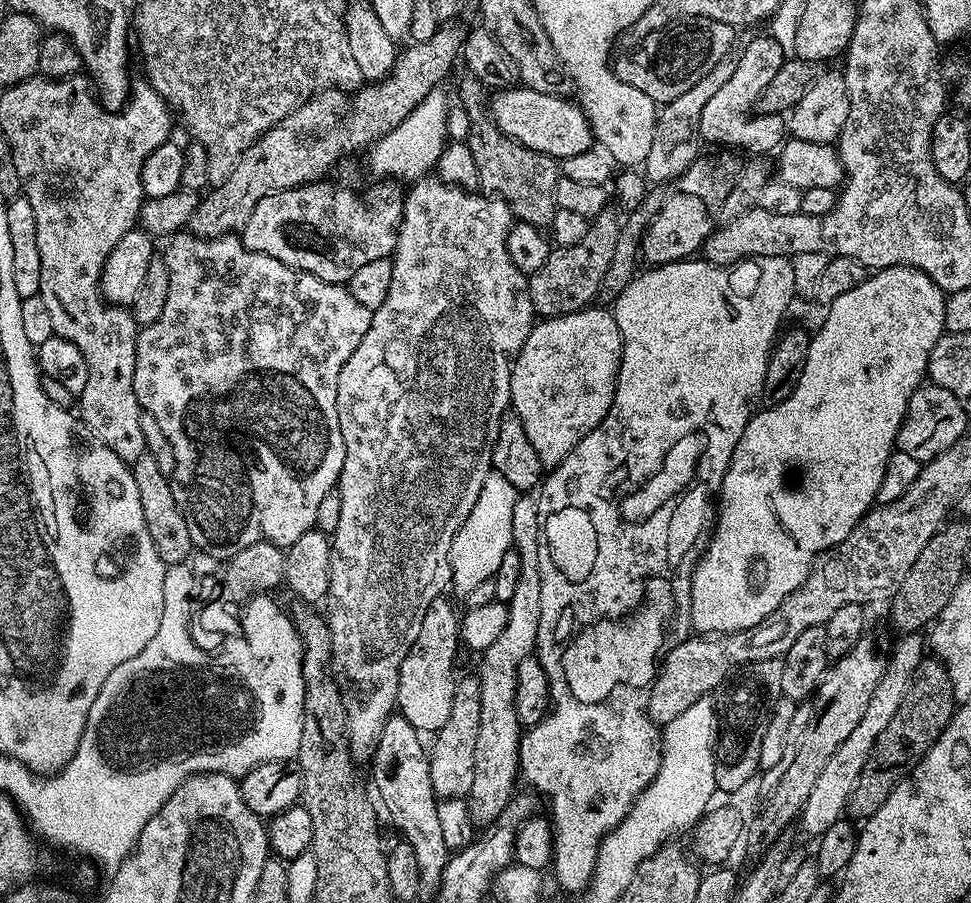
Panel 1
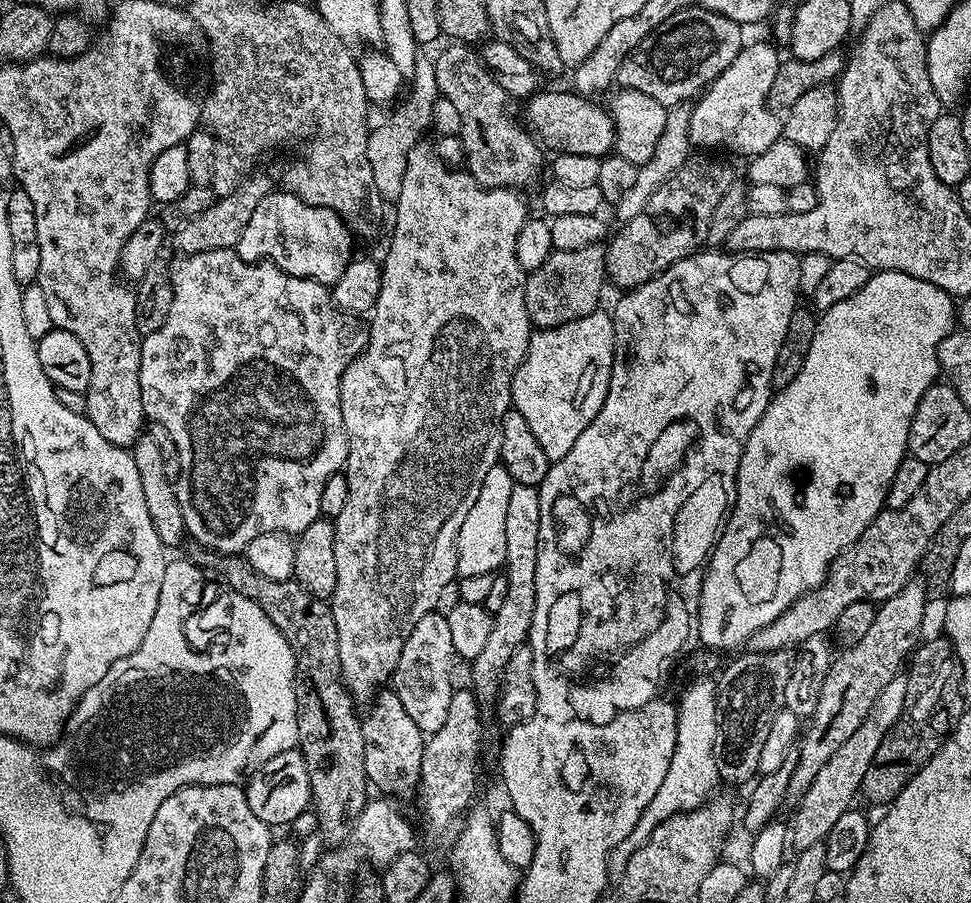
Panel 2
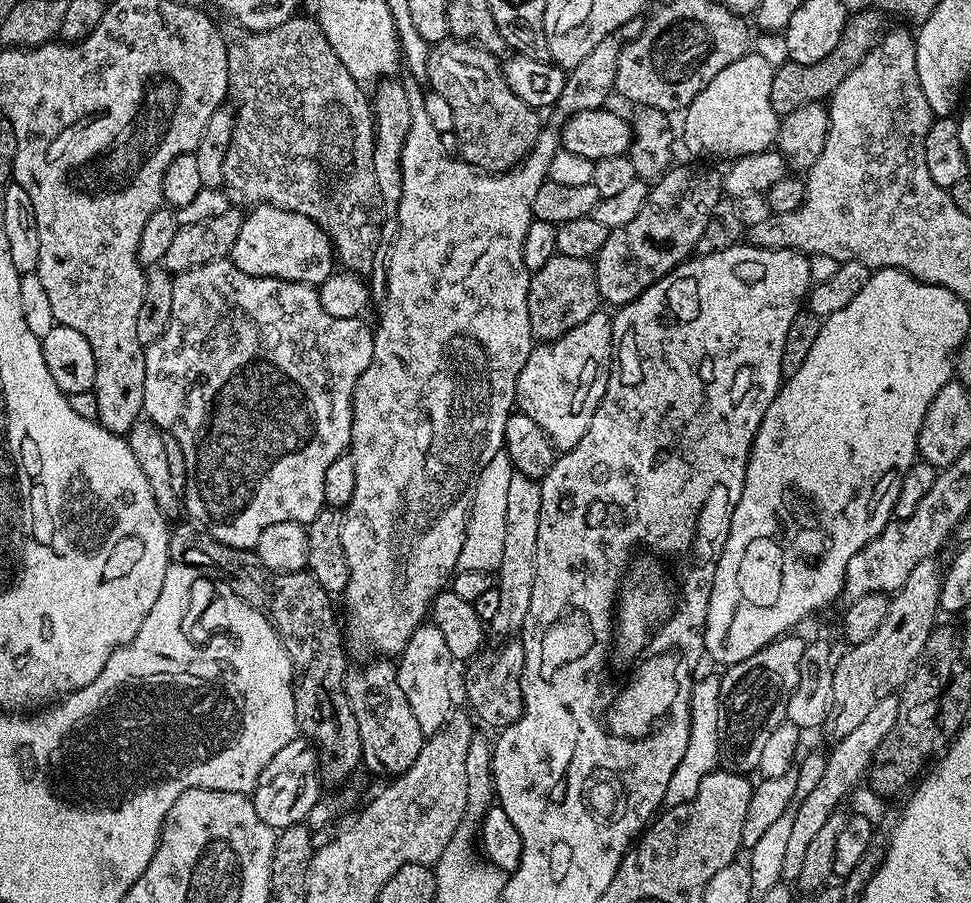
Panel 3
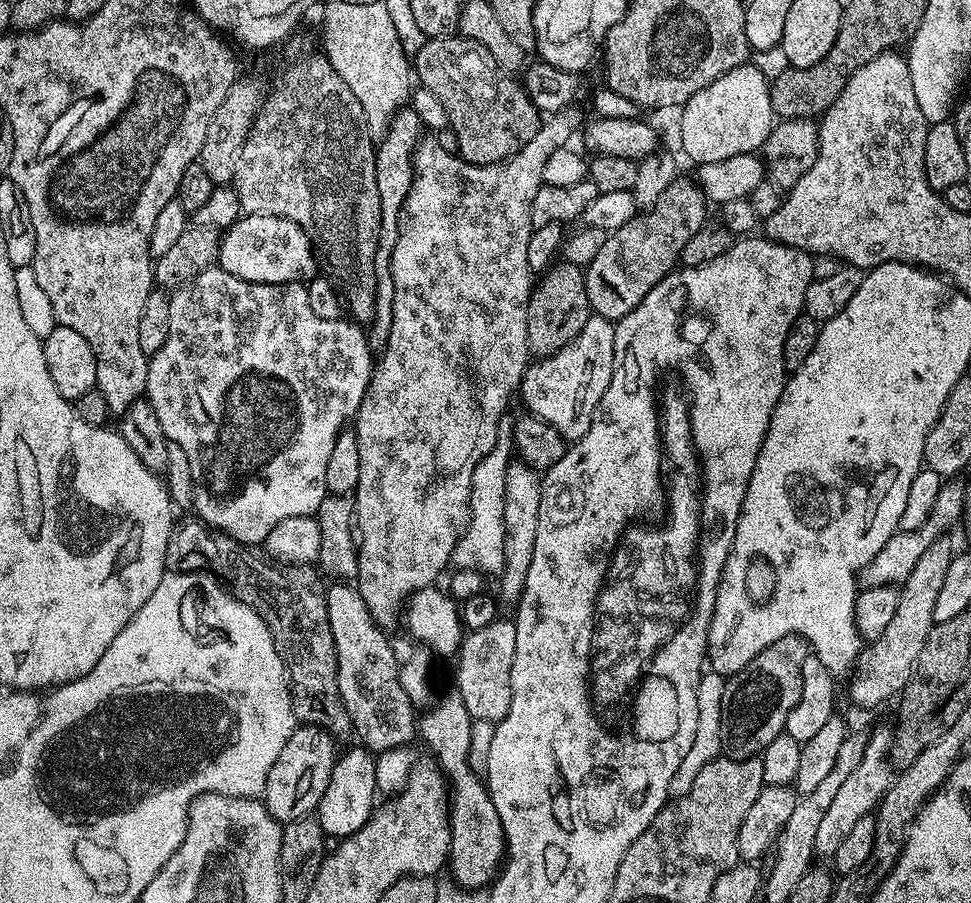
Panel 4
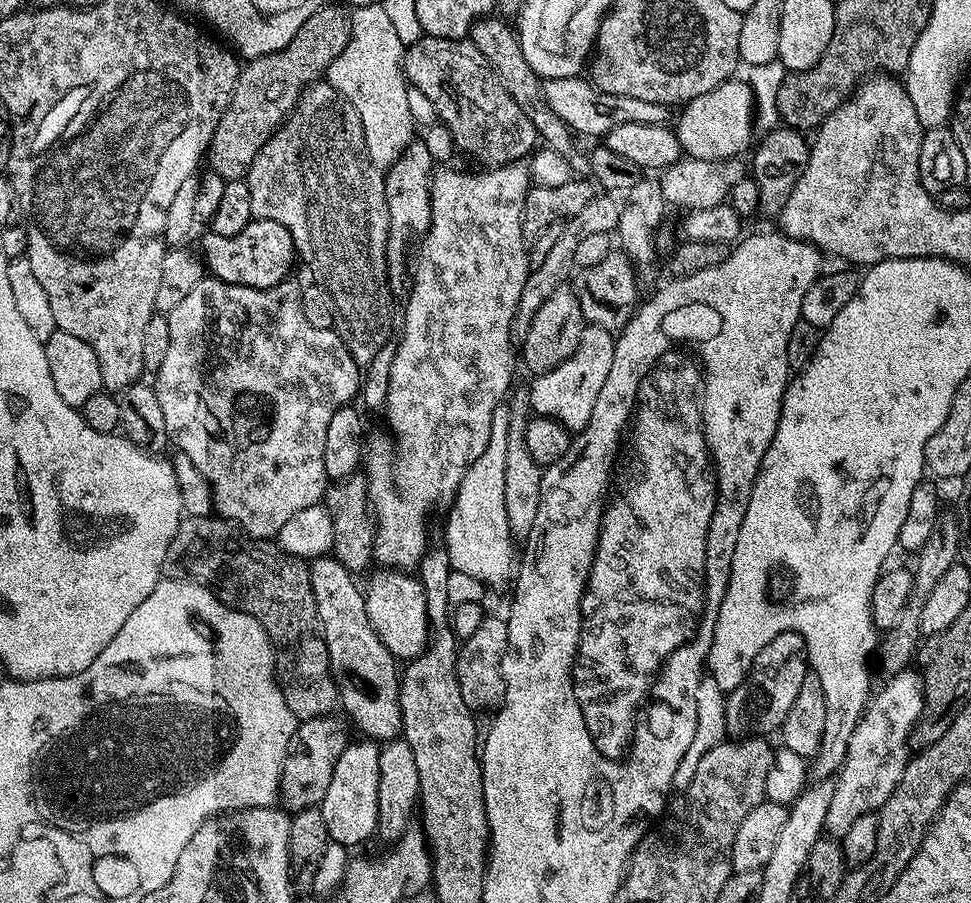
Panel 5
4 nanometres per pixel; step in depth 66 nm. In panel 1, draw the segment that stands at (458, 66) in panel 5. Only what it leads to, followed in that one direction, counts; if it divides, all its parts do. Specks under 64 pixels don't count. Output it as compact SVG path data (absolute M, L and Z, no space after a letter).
M467 78L468 80L464 80L460 84L460 98L458 98L459 103L464 106L466 110L466 114L469 115L470 118L470 132L467 138L466 143L470 148L470 154L474 156L474 163L477 167L478 178L479 178L479 187L483 189L485 193L488 194L498 194L501 200L504 200L510 206L510 210L512 211L513 217L516 220L525 220L526 222L530 222L535 228L539 228L541 230L547 229L549 225L551 225L552 219L554 218L554 214L556 213L556 199L554 198L554 194L552 191L554 190L554 186L560 181L560 177L562 175L561 169L558 167L557 161L553 160L551 156L547 156L546 154L542 154L538 150L530 150L526 146L522 146L522 142L518 142L514 138L510 138L506 135L505 132L498 127L498 125L492 121L492 113L490 111L489 105L486 103L486 96L484 100L484 92L486 93L485 85L481 84L479 80L475 78Z

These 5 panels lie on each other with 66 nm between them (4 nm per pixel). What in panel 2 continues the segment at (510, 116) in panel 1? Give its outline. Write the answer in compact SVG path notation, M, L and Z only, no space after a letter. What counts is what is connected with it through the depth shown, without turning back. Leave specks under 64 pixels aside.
M541 90L536 93L534 96L527 97L526 103L528 104L524 108L524 116L522 112L522 120L523 123L526 125L529 132L532 133L533 136L536 137L537 140L540 141L541 145L545 149L551 150L553 153L556 154L590 154L591 156L598 156L601 158L607 157L606 154L609 151L610 153L615 149L616 147L616 121L613 118L613 115L608 111L608 113L602 109L599 108L598 105L596 105L596 102L593 102L589 97L586 96L577 96L575 91L567 90L568 92L547 92L547 90Z

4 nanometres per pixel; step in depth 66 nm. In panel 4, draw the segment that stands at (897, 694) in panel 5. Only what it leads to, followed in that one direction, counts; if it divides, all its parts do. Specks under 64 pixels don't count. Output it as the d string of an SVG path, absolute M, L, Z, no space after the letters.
M880 728L871 737L867 737L862 760L858 762L850 778L842 782L838 795L830 801L830 807L826 809L826 815L814 837L814 850L817 857L831 858L838 850L838 846L848 837L850 829L858 822L858 818L870 816L875 813L880 799L886 794L886 790L894 779L894 769L888 759L888 751L892 745L892 732L889 729Z

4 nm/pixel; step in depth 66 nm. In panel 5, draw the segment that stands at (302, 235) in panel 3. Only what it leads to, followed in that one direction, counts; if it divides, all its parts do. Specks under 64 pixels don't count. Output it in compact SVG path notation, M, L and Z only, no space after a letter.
M253 218L244 229L233 236L223 236L209 231L204 240L202 259L207 271L215 279L227 284L241 284L251 288L269 288L285 283L292 263L297 263L296 247L290 238L290 230L273 220Z

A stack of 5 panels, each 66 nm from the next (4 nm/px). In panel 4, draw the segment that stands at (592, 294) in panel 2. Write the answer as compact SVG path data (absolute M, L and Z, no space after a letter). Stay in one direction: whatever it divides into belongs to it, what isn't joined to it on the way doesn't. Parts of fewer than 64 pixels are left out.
M556 262L543 273L532 289L528 300L526 334L528 350L533 357L553 356L562 346L566 346L586 326L588 317L593 315L592 307L586 296L584 268L579 264Z

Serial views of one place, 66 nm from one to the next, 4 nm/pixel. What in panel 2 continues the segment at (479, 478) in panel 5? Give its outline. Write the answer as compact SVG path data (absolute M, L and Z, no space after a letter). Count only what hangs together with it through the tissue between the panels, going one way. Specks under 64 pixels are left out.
M495 464L482 478L482 490L478 490L478 499L470 506L462 530L458 530L456 539L456 574L463 578L472 574L496 574L504 567L506 558L506 506L510 502L512 479L503 464Z

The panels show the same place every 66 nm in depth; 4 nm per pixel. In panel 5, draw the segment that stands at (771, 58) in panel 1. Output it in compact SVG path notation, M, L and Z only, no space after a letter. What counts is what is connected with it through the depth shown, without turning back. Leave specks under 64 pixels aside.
M731 80L706 94L689 100L679 109L680 121L674 124L676 137L685 157L693 160L728 160L741 157L756 128L755 98L747 81Z

